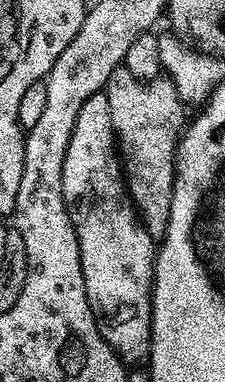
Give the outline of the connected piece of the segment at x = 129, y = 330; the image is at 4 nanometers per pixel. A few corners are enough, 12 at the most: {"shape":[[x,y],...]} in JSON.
{"shape":[[107,94],[62,165],[86,297],[125,364],[152,350],[154,236],[128,193]]}

